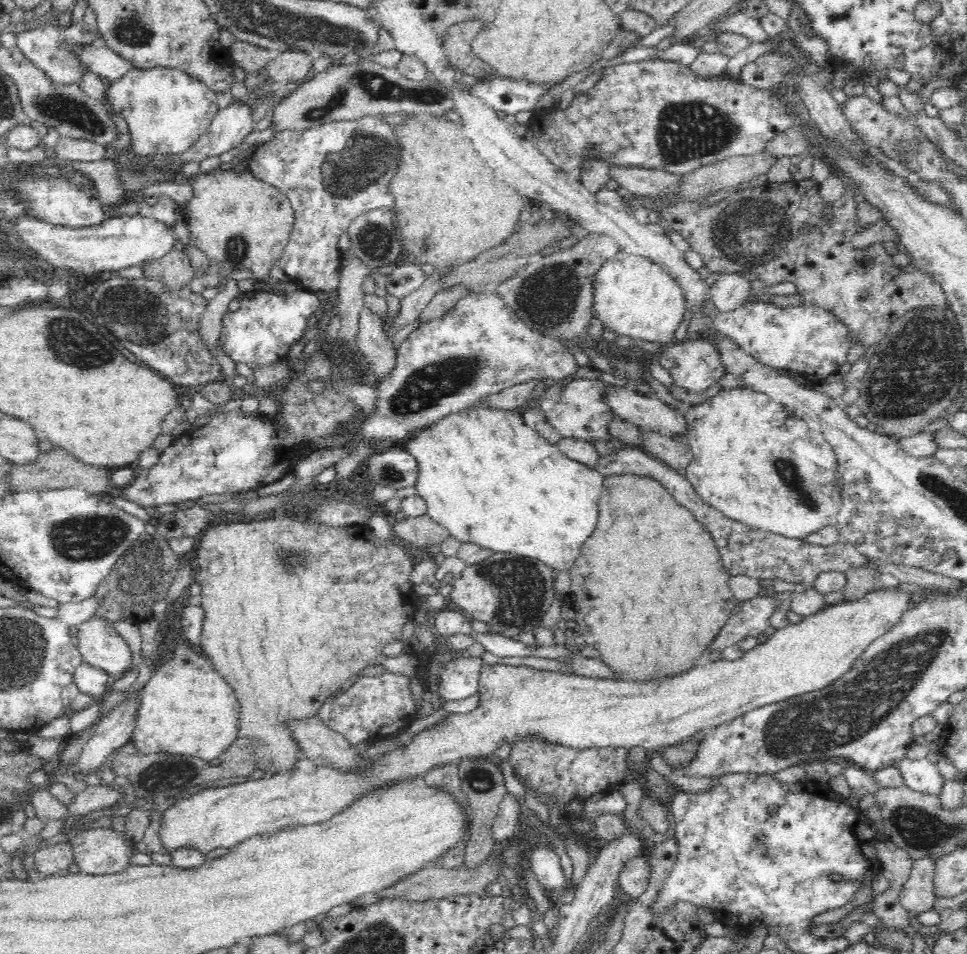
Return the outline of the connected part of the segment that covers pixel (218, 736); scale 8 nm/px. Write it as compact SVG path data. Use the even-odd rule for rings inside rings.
M182 634L178 636L175 656L151 676L143 690L138 726L129 741L138 747L140 752L192 755L205 761L216 761L224 757L222 752L227 755L233 749L232 744L239 737L240 730L240 708L234 688L209 658L193 649Z

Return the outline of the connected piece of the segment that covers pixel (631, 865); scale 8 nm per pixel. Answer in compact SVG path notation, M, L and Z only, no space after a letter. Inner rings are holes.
M646 854L631 858L620 871L618 888L635 900L646 890L649 874L649 857Z

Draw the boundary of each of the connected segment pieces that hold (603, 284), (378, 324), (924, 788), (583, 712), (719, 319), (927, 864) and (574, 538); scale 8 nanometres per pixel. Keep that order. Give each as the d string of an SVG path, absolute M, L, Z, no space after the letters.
M619 251L595 274L593 308L606 330L634 340L669 345L675 340L684 313L685 298L676 281L649 258Z
M363 308L359 316L359 333L355 342L357 350L369 364L371 376L388 378L396 368L396 348L393 337L386 331L386 322L370 308Z
M904 758L896 764L901 772L904 785L916 793L938 797L943 792L946 780L938 771L936 763L928 759L910 760Z
M902 588L899 590L874 590L874 592L866 594L864 598L854 600L853 602L843 601L829 605L816 614L808 615L805 618L798 618L793 622L793 624L786 626L786 628L775 630L773 635L767 638L762 638L762 640L759 642L759 645L756 644L754 646L752 645L751 647L746 647L744 656L742 656L742 658L739 660L726 661L721 659L718 660L718 662L708 662L705 666L692 667L690 670L682 672L682 674L670 676L663 679L654 679L650 680L650 682L634 682L629 680L616 681L615 679L594 679L562 672L560 673L535 670L526 666L510 666L510 664L483 664L480 672L481 689L478 692L478 695L480 695L480 700L478 706L474 711L467 712L465 714L452 714L447 716L444 718L444 722L438 722L436 725L432 726L432 728L424 730L423 732L420 732L420 734L416 734L416 736L411 738L409 741L404 742L403 745L401 745L399 748L384 754L382 758L374 761L373 766L368 766L368 768L366 768L366 770L362 770L360 774L342 774L341 770L328 768L327 766L318 766L312 773L305 773L297 767L294 768L294 770L292 770L290 773L278 773L276 776L265 776L260 779L243 782L242 784L234 784L219 788L208 788L194 794L193 796L178 800L178 802L172 804L170 808L165 810L160 821L159 837L162 840L162 846L164 846L164 850L166 850L165 853L169 855L180 849L196 849L198 852L201 852L204 855L208 854L210 850L214 850L215 848L224 847L232 849L237 844L240 844L241 842L244 842L245 840L248 840L257 834L271 833L275 830L281 829L282 827L298 825L300 823L315 823L328 820L329 818L332 818L332 816L334 816L334 814L336 814L338 811L341 811L344 807L350 806L350 804L354 802L354 800L357 799L359 795L366 794L366 791L374 790L374 787L377 786L386 786L386 784L390 784L392 781L399 781L402 778L424 774L427 770L430 770L430 767L449 762L457 764L460 759L467 759L468 757L493 757L492 753L494 753L504 742L507 744L512 744L515 740L526 736L526 734L536 734L538 737L548 739L548 741L562 743L566 746L571 746L577 749L607 746L623 746L630 749L633 746L640 746L647 750L648 753L658 751L662 747L682 742L683 740L690 738L691 735L700 734L707 730L712 730L724 723L732 722L732 720L738 718L738 716L747 714L752 710L760 708L761 706L774 704L774 702L785 701L786 699L798 697L802 694L814 693L832 687L836 682L838 682L840 678L843 678L847 673L850 673L850 670L854 667L854 664L858 661L858 658L860 658L862 654L865 654L865 651L870 647L870 644L872 644L873 640L876 640L883 634L890 632L890 630L894 628L894 625L897 625L898 622L900 622L902 615L908 609L910 594L912 593L903 590Z
M750 299L730 313L715 311L714 327L726 333L758 361L794 376L808 374L808 380L820 381L846 362L856 335L849 326L822 306L799 305L782 308L772 302Z
M924 855L913 864L912 874L900 892L900 900L911 914L923 913L933 908L937 897L934 892L934 876L939 859L934 855Z
M476 408L462 410L458 414L450 414L442 418L435 425L419 430L410 436L410 441L402 444L405 450L412 454L420 465L420 476L415 488L418 495L422 496L427 504L427 514L436 522L439 522L449 534L462 542L470 542L481 546L483 549L491 550L494 553L514 553L542 561L548 568L557 573L569 572L574 568L576 560L582 554L582 546L596 530L599 520L599 502L604 486L605 476L596 469L568 458L559 449L557 444L548 442L542 438L530 425L527 425L522 415L517 410L494 410L492 408Z

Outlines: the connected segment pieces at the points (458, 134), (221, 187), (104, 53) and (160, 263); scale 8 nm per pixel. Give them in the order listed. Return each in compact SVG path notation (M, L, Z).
M408 115L404 122L394 126L393 133L399 144L399 161L388 191L394 194L392 210L396 226L413 261L435 267L462 264L510 238L519 224L524 206L522 196L498 179L493 168L480 158L474 144L465 136L460 120L449 115Z
M214 169L190 181L194 196L184 204L184 215L190 223L190 244L208 256L214 265L236 270L250 270L257 281L270 281L270 269L288 247L293 232L295 214L289 199L269 183L256 179L248 170L235 172Z
M108 45L103 46L74 46L74 53L88 66L92 73L100 75L105 81L112 82L120 80L128 72L136 70L134 61L124 58L122 55L114 52Z
M181 247L172 250L162 258L148 261L141 264L144 276L162 281L166 288L179 289L184 285L189 285L195 270L186 251Z

